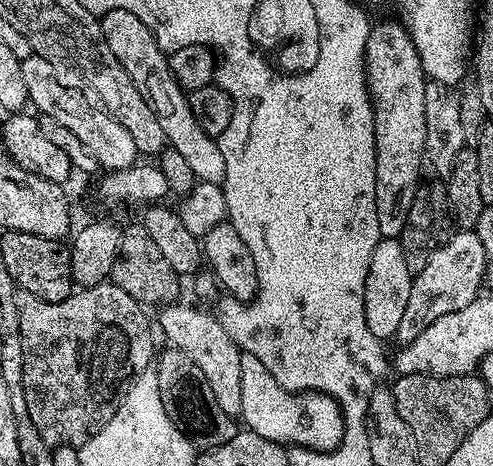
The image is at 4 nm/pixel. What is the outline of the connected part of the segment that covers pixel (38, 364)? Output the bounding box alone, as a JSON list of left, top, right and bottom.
[18,282,153,449]

